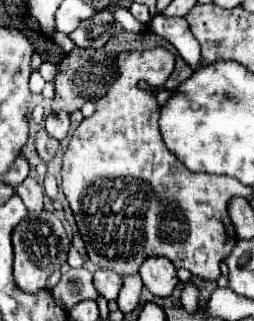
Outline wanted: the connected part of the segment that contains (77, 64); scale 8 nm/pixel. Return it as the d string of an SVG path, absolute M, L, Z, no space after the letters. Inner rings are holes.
M120 31L118 35L114 35L104 47L100 49L82 49L82 47L74 47L60 63L58 63L58 73L54 79L56 85L56 95L54 95L54 111L66 111L72 113L76 109L80 109L86 99L96 101L100 95L106 93L108 85L114 79L114 57L120 51L140 51L140 49L154 49L156 43L160 43L160 37L150 33L150 31L142 31L142 33L128 33L128 31Z

